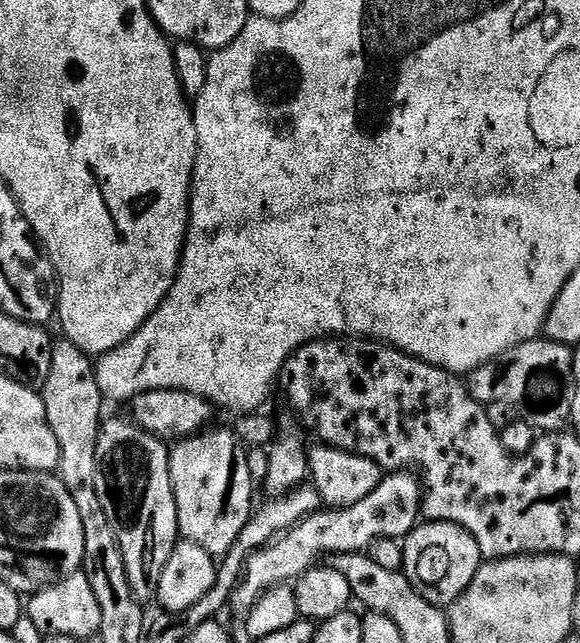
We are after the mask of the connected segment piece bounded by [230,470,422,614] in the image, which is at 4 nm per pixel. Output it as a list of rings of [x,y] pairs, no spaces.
[[[408,470],[385,475],[374,490],[374,494],[366,494],[362,502],[354,502],[354,506],[349,508],[315,512],[295,528],[273,540],[267,548],[253,554],[244,568],[244,576],[239,586],[232,595],[231,611],[247,614],[269,588],[277,588],[280,584],[299,580],[302,573],[317,567],[323,561],[320,559],[324,555],[333,557],[351,552],[367,553],[369,546],[378,538],[403,541],[421,520],[421,481]]]

